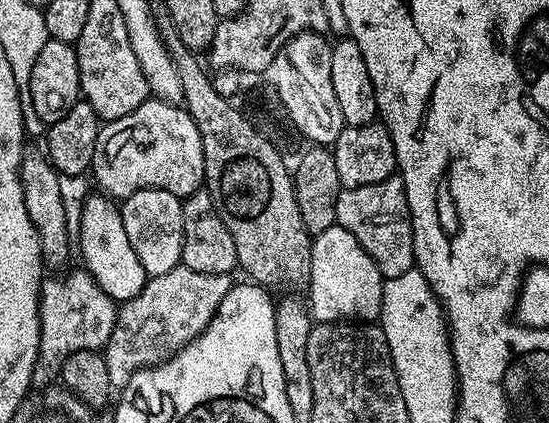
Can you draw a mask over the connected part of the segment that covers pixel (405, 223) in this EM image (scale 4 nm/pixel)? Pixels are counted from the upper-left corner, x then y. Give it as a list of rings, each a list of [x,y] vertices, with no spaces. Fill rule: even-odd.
[[[399,174],[391,175],[386,181],[378,181],[374,185],[343,188],[336,206],[336,222],[339,227],[358,237],[358,245],[362,245],[362,249],[374,257],[385,279],[413,270],[416,258],[412,218],[406,201],[406,185]]]

